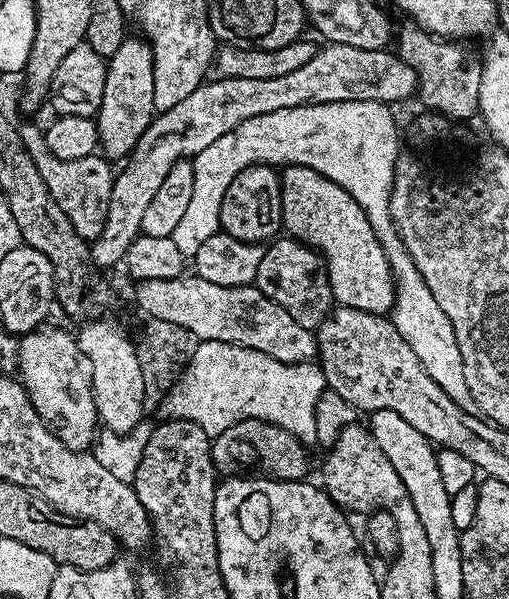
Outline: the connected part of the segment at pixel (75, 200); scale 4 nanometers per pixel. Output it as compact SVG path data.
M27 123L24 127L20 126L18 132L25 149L37 165L53 201L63 210L65 217L69 217L73 229L82 239L95 240L107 220L113 182L113 170L111 171L110 167L112 164L99 153L89 157L77 157L77 161L61 161L49 153L40 128L37 129L33 124Z

